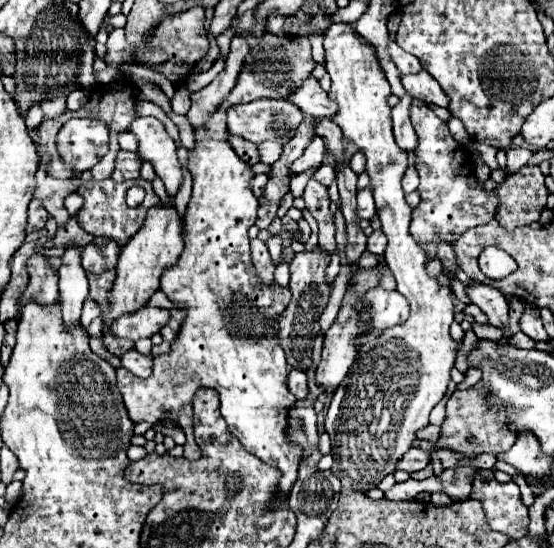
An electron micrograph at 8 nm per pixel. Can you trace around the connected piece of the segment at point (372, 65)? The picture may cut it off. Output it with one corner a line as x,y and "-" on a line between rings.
350,23
330,25
324,35
324,49
326,69
332,77
328,95
340,105
332,121
342,129
344,137
366,153
366,171
370,175
370,185
374,187
378,217
382,221
382,231
388,237
384,261
396,277
396,289
410,303
410,317
406,323
392,327
378,339
362,345
358,359
334,391
326,413
324,427
332,439
334,475
340,479
342,487
366,491
376,487
388,473
394,473
398,459
416,439
416,431
430,423
430,411
448,389
450,369
454,367
460,343
450,337
454,293
450,287
440,287
438,281
426,273
424,247
414,243
408,233
412,209
406,205
400,187
408,159
392,135
388,105
390,83
386,81
374,49

